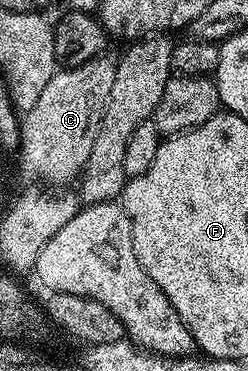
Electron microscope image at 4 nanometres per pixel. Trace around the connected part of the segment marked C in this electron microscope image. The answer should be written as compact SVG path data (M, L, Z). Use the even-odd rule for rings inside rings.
M110 55L94 57L89 63L81 63L81 67L60 68L45 83L36 105L21 117L19 149L25 172L43 181L76 180L87 164L89 151L93 151L93 139L97 139L105 103L109 103L115 62L116 58Z

